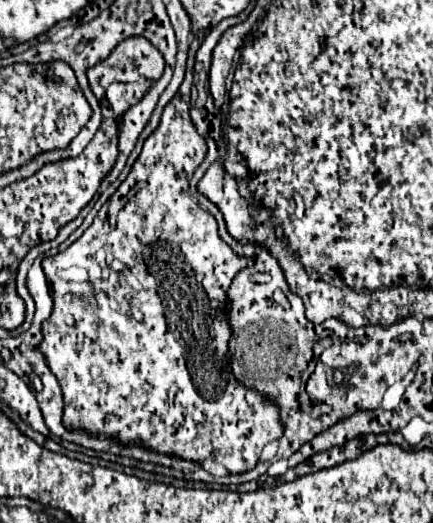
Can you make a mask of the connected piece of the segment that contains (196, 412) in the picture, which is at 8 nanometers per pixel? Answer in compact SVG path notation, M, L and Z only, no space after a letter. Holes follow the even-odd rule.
M177 95L169 101L169 105L163 111L161 123L159 127L153 131L153 135L145 141L141 155L137 157L131 175L135 179L135 187L137 193L135 197L121 209L121 223L132 223L130 231L120 231L111 227L109 223L109 205L103 205L103 209L97 213L95 221L91 223L91 227L75 241L71 243L65 251L57 253L51 259L43 259L43 271L51 289L51 297L53 297L53 313L51 317L43 323L43 343L39 345L39 351L45 355L49 369L53 371L53 375L57 377L61 389L63 389L63 401L65 401L65 411L63 411L63 425L71 431L79 429L79 431L87 431L89 435L97 435L101 439L115 439L121 445L139 445L147 451L155 451L161 455L171 455L171 457L179 457L185 461L195 461L195 463L203 463L205 459L213 459L217 463L221 463L231 475L239 475L245 471L251 471L261 455L261 449L269 443L281 437L283 433L283 425L279 421L279 409L265 399L263 395L259 395L257 391L245 389L231 373L229 367L229 349L227 349L227 341L229 341L229 325L225 323L225 315L221 311L221 307L225 305L225 291L231 285L233 277L237 275L237 271L241 271L243 267L251 265L253 259L245 259L235 255L217 235L217 223L215 217L211 213L207 213L205 209L201 209L191 197L189 197L189 179L193 177L193 171L201 165L201 161L205 159L207 153L207 145L205 139L195 131L191 119L189 119L189 95ZM104 249L106 252L106 263L110 264L117 259L126 262L133 267L133 273L137 275L137 279L141 281L141 291L135 293L133 297L121 295L119 289L115 289L113 281L105 281L101 275L101 267L95 259L97 250ZM197 293L205 293L205 303L197 303L195 307L195 297Z

